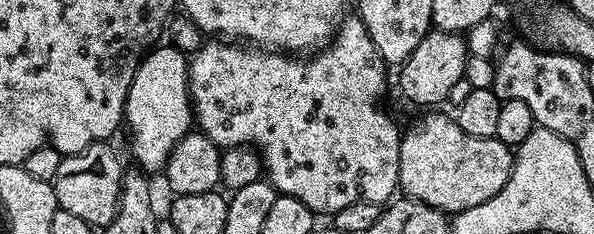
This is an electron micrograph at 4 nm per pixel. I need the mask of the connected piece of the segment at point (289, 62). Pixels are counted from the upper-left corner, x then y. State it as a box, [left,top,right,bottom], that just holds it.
[189,18,402,217]

